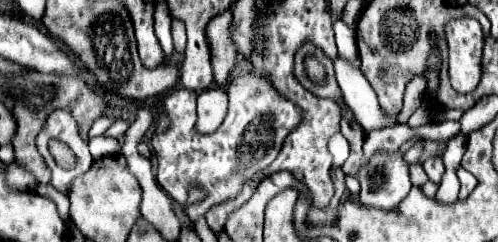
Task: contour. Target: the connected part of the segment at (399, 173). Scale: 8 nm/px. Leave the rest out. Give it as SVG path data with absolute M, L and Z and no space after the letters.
M398 152L374 156L360 170L358 180L362 186L360 204L378 210L394 210L412 188L408 164Z

